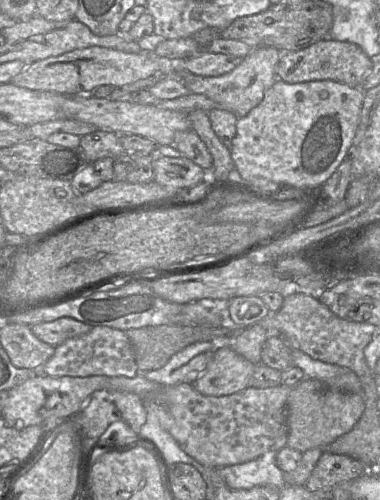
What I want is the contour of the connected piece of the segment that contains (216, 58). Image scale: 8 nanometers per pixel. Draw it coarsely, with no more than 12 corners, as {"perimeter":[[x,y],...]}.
{"perimeter":[[202,50],[184,61],[184,70],[220,76],[241,59]]}

